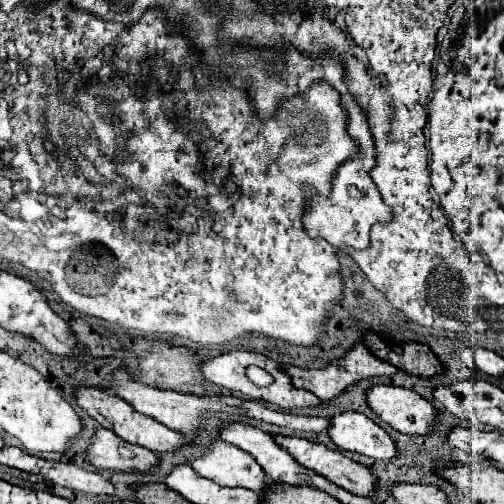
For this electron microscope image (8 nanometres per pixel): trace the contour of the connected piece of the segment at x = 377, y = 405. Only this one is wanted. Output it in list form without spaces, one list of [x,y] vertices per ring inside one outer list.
[[[374,386],[368,390],[370,408],[394,430],[408,436],[426,436],[434,430],[438,410],[418,392],[398,386]]]

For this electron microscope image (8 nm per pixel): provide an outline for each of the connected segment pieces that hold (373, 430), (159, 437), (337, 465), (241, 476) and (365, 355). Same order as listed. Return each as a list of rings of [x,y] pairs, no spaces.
[[[358,412],[334,416],[328,434],[342,450],[358,452],[376,460],[392,460],[398,456],[396,442],[378,424]]]
[[[80,386],[76,388],[76,400],[78,404],[106,430],[112,430],[116,436],[120,436],[124,442],[128,444],[138,444],[144,446],[152,452],[174,452],[186,444],[192,444],[184,434],[172,432],[170,428],[154,422],[152,418],[146,418],[144,414],[138,414],[138,410],[134,410],[128,402],[124,402],[120,396],[108,392],[108,390],[100,390],[100,388],[86,388]]]
[[[276,436],[276,442],[284,450],[288,450],[296,462],[300,462],[302,466],[318,472],[320,476],[328,478],[330,482],[346,488],[348,492],[358,494],[358,496],[374,496],[376,494],[376,480],[378,478],[372,474],[372,470],[368,470],[360,462],[354,462],[352,458],[348,458],[348,456],[336,452],[336,450],[330,450],[330,448],[326,448],[322,444],[316,444],[316,442],[310,442],[310,440],[304,440],[304,438],[284,438],[284,436]]]
[[[216,440],[212,450],[190,462],[190,466],[202,478],[214,480],[220,486],[240,486],[262,494],[274,484],[250,454],[224,440]]]
[[[356,344],[348,354],[344,354],[340,358],[340,362],[330,364],[328,368],[322,370],[302,370],[296,366],[284,366],[284,370],[292,376],[292,382],[296,388],[304,388],[312,394],[316,394],[322,400],[332,400],[338,394],[342,394],[344,390],[348,390],[350,386],[354,386],[356,382],[364,380],[364,378],[374,378],[374,376],[394,376],[398,372],[396,366],[382,362],[380,358],[376,358],[364,344]]]

